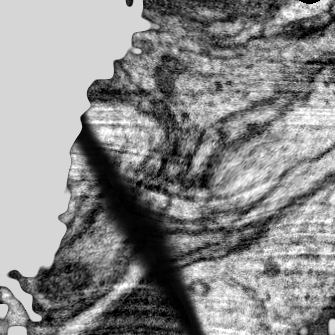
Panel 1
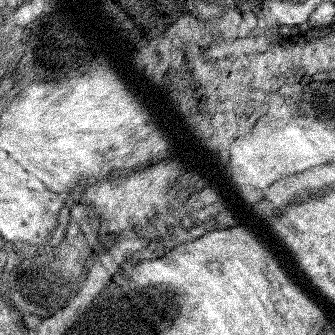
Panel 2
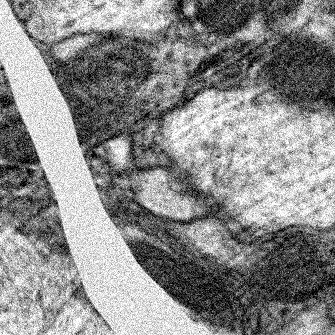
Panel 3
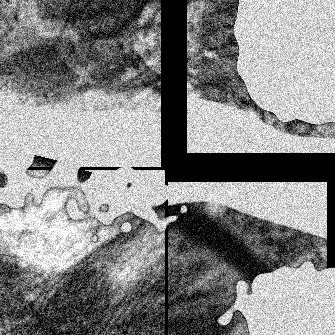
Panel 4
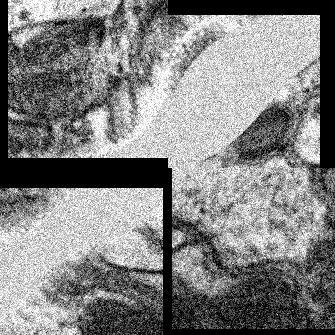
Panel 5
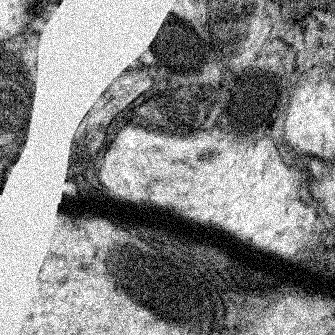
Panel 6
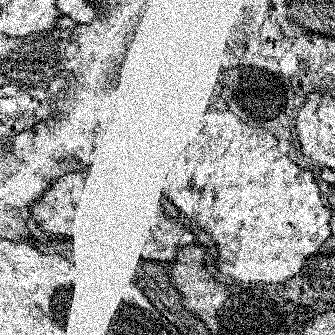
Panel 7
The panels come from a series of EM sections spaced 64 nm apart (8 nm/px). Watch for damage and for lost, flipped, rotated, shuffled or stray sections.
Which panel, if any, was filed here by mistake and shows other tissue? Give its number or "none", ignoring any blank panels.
none

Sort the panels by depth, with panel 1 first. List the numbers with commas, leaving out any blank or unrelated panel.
1, 2, 7, 4, 6, 3, 5

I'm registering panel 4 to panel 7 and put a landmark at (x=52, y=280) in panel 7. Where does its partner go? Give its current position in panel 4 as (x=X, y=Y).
(x=221, y=291)

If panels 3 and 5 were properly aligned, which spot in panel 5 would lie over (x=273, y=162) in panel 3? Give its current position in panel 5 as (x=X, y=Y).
(x=250, y=191)

